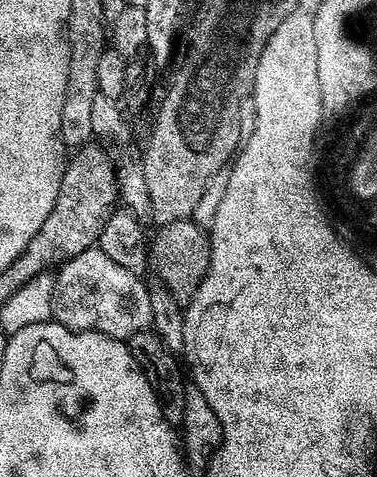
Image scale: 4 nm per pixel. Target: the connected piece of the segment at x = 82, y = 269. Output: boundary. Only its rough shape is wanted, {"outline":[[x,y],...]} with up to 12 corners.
{"outline":[[100,246],[56,268],[53,319],[129,341],[150,284]]}

